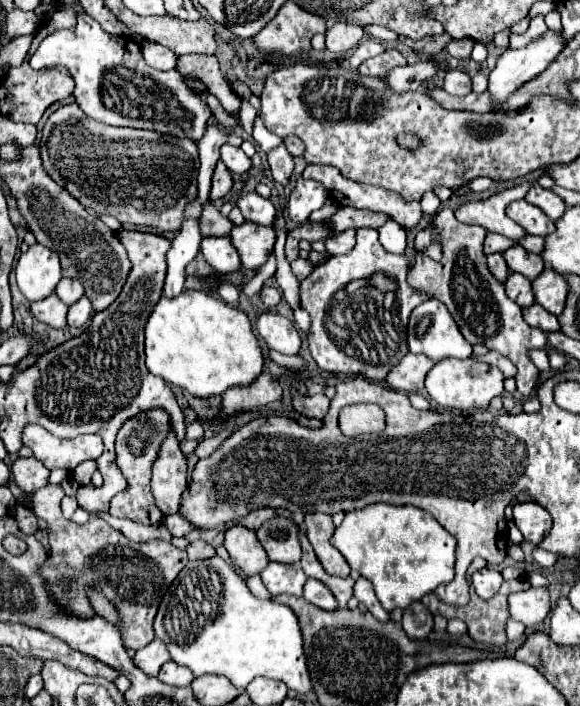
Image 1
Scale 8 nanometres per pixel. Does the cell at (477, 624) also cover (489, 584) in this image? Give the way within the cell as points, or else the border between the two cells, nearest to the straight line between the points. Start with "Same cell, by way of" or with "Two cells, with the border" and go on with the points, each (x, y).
Two cells, with the border (473, 588), (475, 589), (475, 593), (483, 601), (488, 601), (491, 600), (498, 593), (498, 590), (500, 590), (500, 588), (502, 587), (503, 581)

